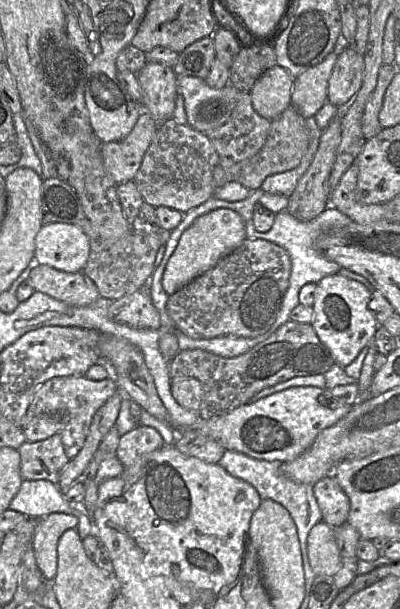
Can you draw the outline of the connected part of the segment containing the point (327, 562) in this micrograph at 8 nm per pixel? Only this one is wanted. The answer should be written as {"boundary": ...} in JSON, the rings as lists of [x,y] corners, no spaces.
{"boundary":[[[320,521],[310,530],[307,538],[310,565],[316,575],[334,576],[341,564],[335,530]]]}

